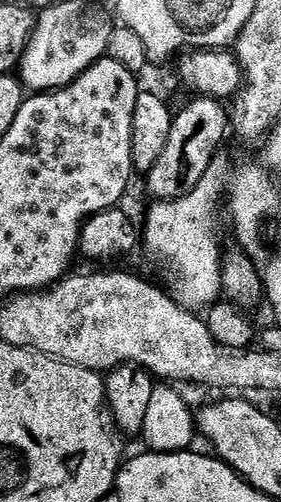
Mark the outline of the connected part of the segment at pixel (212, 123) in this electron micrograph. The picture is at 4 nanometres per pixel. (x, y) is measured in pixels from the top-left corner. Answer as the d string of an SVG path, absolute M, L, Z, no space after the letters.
M204 96L194 97L194 102L189 102L180 111L176 111L171 124L171 136L167 136L167 148L163 148L163 156L155 164L153 171L147 175L149 190L154 194L154 199L168 200L182 198L181 186L169 186L169 170L173 170L173 182L181 182L181 166L189 166L189 182L199 185L210 173L209 165L225 138L225 130L230 129L230 115L224 110L222 103L215 98Z

